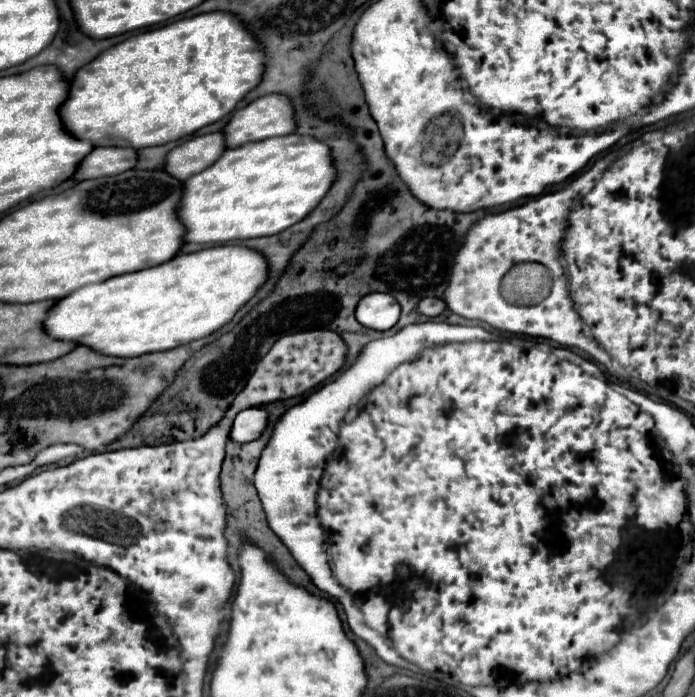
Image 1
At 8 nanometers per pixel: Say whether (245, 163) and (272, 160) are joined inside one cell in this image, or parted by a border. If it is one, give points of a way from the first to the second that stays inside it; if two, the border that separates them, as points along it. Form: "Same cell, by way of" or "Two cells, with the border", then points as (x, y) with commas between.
Same cell, by way of (256, 169)

